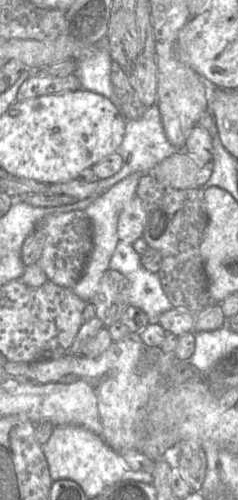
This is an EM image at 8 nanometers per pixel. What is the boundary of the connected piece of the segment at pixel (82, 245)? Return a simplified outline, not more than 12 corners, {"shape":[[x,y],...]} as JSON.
{"shape":[[84,211],[48,215],[37,264],[72,288],[93,248]]}

